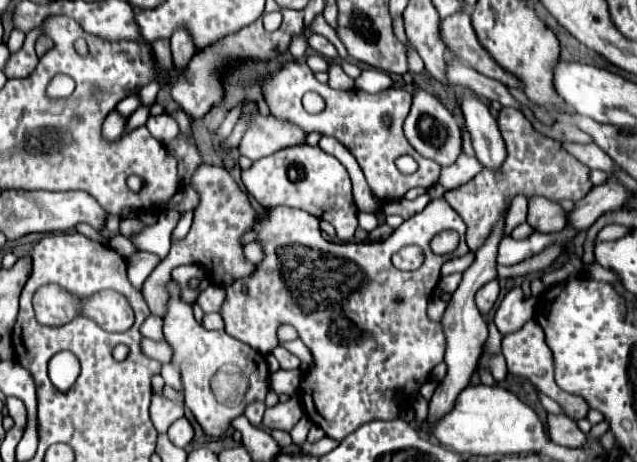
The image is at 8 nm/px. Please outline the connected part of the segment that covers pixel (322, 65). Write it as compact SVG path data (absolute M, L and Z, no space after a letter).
M318 54L310 55L309 57L307 57L306 62L314 73L327 72L328 70L329 63L321 55L318 55Z

